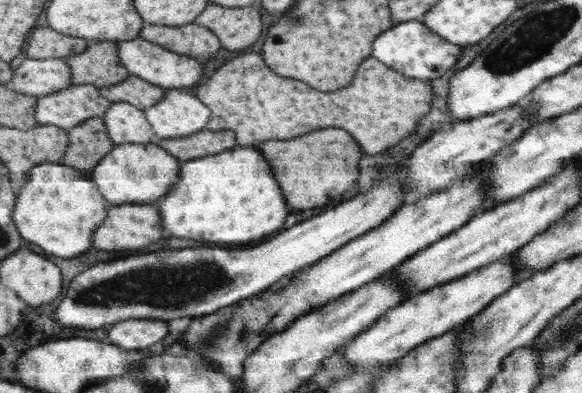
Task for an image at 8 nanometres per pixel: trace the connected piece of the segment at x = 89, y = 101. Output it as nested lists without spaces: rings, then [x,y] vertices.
[[[92,84],[73,85],[56,93],[37,98],[38,125],[56,125],[71,130],[78,124],[94,117],[103,117],[112,102],[99,94],[99,89]]]

